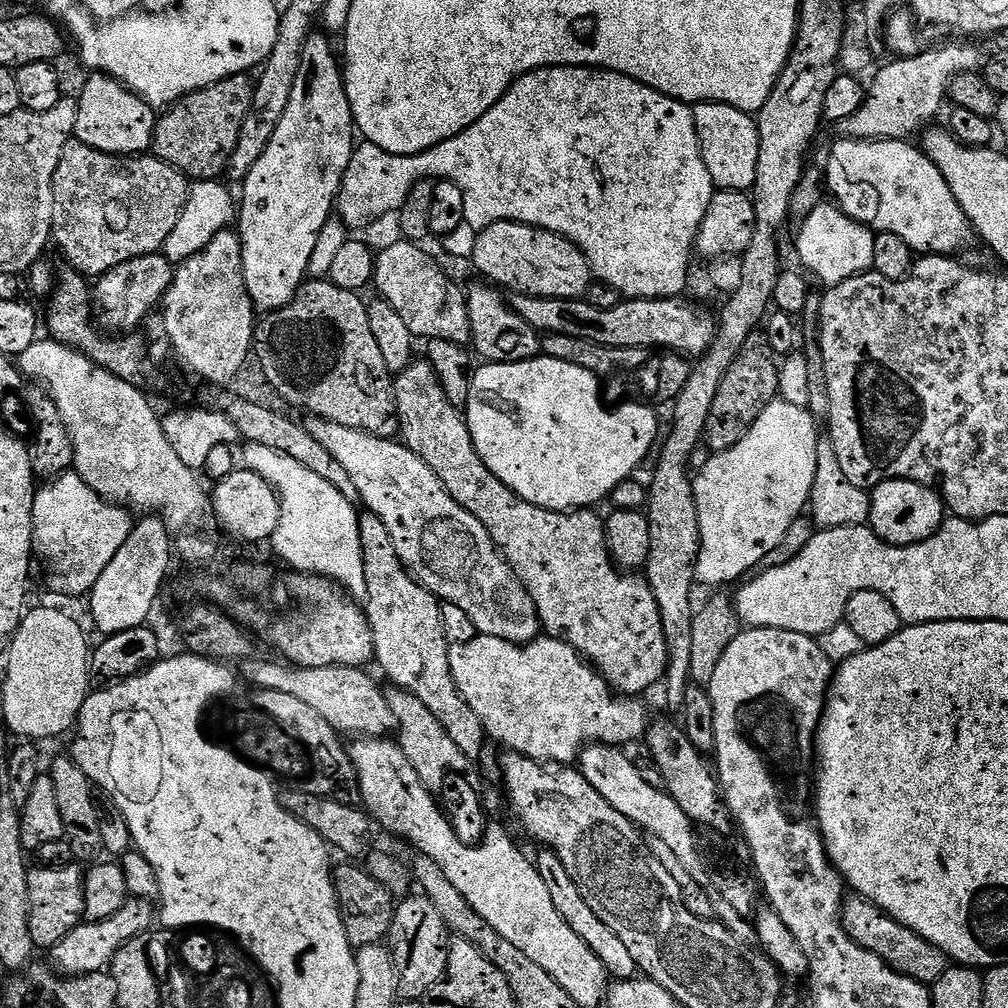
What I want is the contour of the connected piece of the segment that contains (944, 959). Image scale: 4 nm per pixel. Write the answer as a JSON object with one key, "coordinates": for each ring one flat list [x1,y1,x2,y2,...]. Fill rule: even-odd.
{"coordinates":[[852,894,845,899,844,929,854,942,858,942,858,946,870,950,870,954,878,954,882,962,889,964,898,974,906,978,914,978,914,982,931,986,949,970,950,961,945,952,938,950,938,946,934,946,926,938,922,938,922,934,902,926,902,922,886,914,865,896]]}

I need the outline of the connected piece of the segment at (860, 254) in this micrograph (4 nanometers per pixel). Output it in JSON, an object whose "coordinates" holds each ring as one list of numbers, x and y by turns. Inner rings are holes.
{"coordinates":[[822,202,814,211,805,215,800,228,796,248,802,265,813,277,818,276,826,285,841,284,852,276,869,271,874,262,876,233,865,224,846,215,832,202]]}

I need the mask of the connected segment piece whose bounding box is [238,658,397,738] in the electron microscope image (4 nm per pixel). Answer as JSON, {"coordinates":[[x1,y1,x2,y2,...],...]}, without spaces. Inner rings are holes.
{"coordinates":[[261,658,246,659,239,665,238,672,253,684,253,689,279,690,307,702,334,730,348,738,384,738,397,731,396,719,390,710,390,702,384,697,385,689,379,688,364,668,351,668,345,664,301,668,283,663,271,664]]}

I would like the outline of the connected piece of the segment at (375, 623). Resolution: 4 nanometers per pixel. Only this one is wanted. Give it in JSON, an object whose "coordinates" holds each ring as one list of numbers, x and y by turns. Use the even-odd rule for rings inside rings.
{"coordinates":[[365,511,360,516,362,562,366,570,366,611,372,641,376,651,374,660,395,687,414,694,442,722,446,734,454,738,458,750,476,758,484,748,484,723,470,710,462,698,450,670,449,643,444,637,444,623,440,613,442,604,436,595,426,590,408,573,394,550,390,530,382,526,382,518]]}

